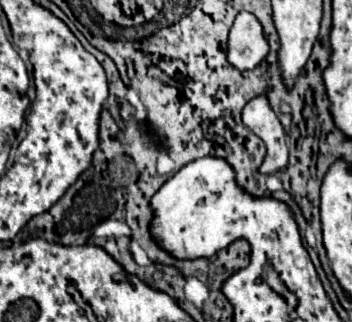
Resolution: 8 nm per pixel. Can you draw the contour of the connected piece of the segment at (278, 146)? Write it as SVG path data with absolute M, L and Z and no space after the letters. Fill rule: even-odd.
M264 96L254 98L246 104L242 112L242 122L264 141L267 146L266 158L260 166L260 174L274 174L286 166L288 146L286 134L278 116L272 112Z

